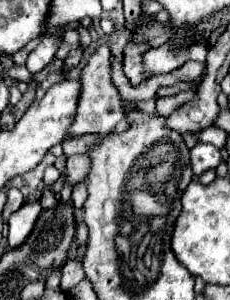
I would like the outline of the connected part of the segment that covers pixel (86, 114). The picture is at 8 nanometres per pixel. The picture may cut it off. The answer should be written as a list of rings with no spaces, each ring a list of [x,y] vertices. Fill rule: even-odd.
[[[103,44],[99,46],[87,60],[87,64],[79,72],[79,82],[81,82],[81,92],[79,92],[79,104],[77,104],[77,114],[73,124],[69,126],[65,138],[79,138],[83,134],[107,134],[111,128],[123,118],[121,112],[121,96],[111,84],[111,64],[109,64],[111,52],[109,46]]]

